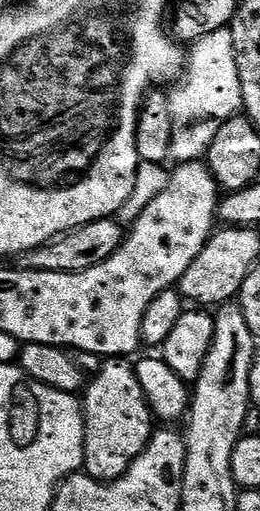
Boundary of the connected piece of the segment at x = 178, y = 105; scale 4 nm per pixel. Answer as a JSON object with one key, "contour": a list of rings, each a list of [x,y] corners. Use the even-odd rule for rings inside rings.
{"contour":[[[227,30],[215,31],[191,44],[182,78],[167,92],[172,126],[171,158],[176,159],[177,164],[203,160],[218,129],[222,129],[228,119],[241,114],[244,105],[242,81],[238,77],[238,61],[233,45],[234,37]]]}

